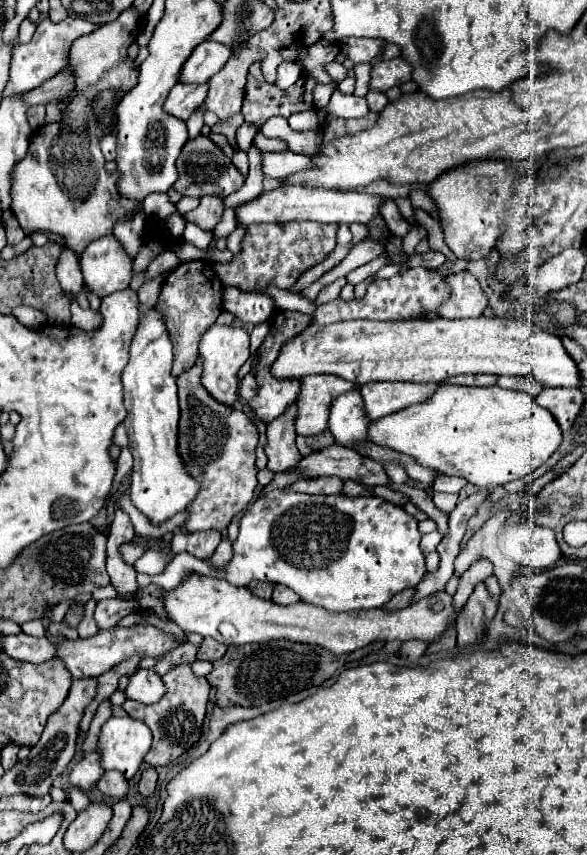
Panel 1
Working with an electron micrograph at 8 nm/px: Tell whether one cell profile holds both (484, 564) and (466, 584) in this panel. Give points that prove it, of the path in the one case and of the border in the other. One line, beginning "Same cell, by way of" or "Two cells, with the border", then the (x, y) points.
Same cell, by way of (474, 575)

